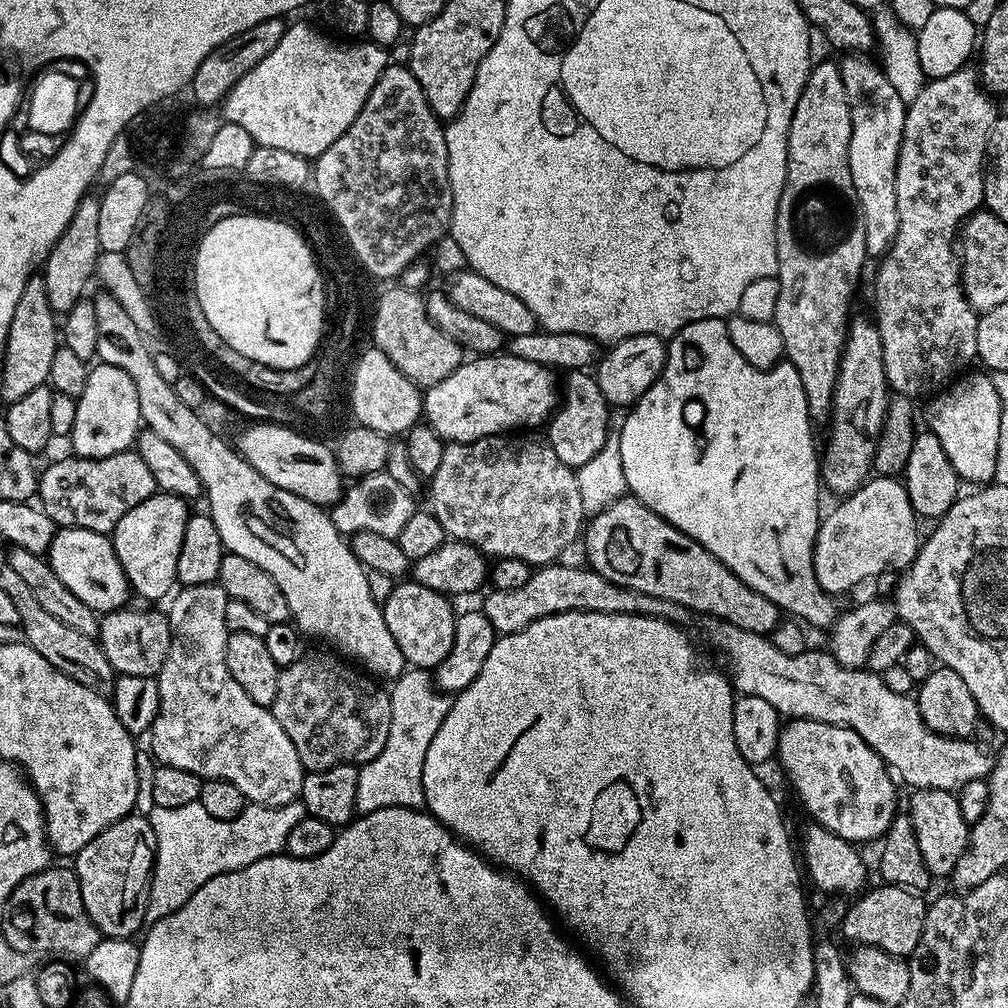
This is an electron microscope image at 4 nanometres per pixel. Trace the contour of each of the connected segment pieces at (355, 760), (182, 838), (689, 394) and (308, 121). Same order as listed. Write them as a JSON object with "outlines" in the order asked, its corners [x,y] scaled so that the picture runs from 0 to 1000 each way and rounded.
{"outlines":[[[[303,649],[296,657],[279,663],[276,688],[272,688],[268,703],[276,720],[284,724],[284,732],[292,736],[300,760],[308,766],[336,758],[360,760],[379,748],[387,728],[386,688],[336,650],[328,650]]],[[[197,796],[188,800],[177,800],[173,804],[154,801],[146,810],[153,823],[155,832],[155,856],[151,858],[151,871],[147,874],[147,884],[145,886],[147,894],[143,900],[143,916],[150,919],[156,917],[161,911],[173,907],[208,871],[216,871],[216,867],[224,867],[232,863],[240,863],[248,859],[248,855],[256,855],[265,849],[277,849],[282,845],[284,830],[288,823],[292,823],[296,813],[296,802],[293,797],[281,798],[275,802],[265,802],[262,798],[247,797],[236,808],[236,812],[231,813],[221,813],[220,812],[208,812],[204,808],[204,803]]],[[[714,315],[685,319],[662,338],[661,344],[663,354],[657,371],[649,379],[649,383],[645,383],[645,387],[641,387],[641,391],[637,391],[637,395],[622,406],[623,414],[620,415],[619,422],[613,426],[617,446],[617,466],[621,470],[623,488],[637,497],[645,506],[649,506],[649,510],[665,518],[665,522],[677,526],[677,530],[688,534],[697,544],[704,546],[704,550],[708,550],[708,554],[712,554],[712,558],[721,562],[729,571],[736,573],[736,577],[740,577],[744,585],[752,585],[752,589],[760,589],[764,597],[774,602],[775,608],[793,613],[803,624],[824,624],[831,610],[831,602],[829,603],[831,595],[828,590],[813,583],[806,558],[806,546],[809,544],[809,534],[815,515],[815,507],[813,508],[815,477],[812,440],[806,438],[808,418],[802,412],[800,387],[796,387],[796,375],[792,375],[792,367],[788,367],[788,363],[781,359],[773,359],[764,366],[750,366],[728,345],[722,330],[722,322]]],[[[287,23],[280,42],[244,72],[220,100],[221,118],[240,125],[254,144],[273,145],[307,157],[318,155],[355,117],[363,97],[367,97],[367,89],[371,89],[371,81],[385,66],[386,53],[374,44],[338,42],[313,28]]]]}

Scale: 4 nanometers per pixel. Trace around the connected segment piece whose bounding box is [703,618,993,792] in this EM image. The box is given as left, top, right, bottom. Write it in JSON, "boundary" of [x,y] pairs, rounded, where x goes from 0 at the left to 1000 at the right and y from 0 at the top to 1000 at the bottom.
{"boundary":[[[702,613],[697,618],[703,637],[718,650],[719,657],[726,662],[724,674],[734,690],[760,692],[760,696],[764,696],[766,703],[778,712],[811,714],[847,724],[871,750],[877,753],[882,763],[894,775],[897,773],[899,777],[905,778],[906,783],[930,782],[942,786],[950,784],[963,774],[975,774],[984,765],[985,751],[979,750],[974,744],[976,742],[967,733],[947,734],[923,724],[919,716],[915,716],[915,708],[911,704],[908,693],[902,688],[883,685],[874,668],[862,667],[857,663],[835,661],[820,645],[776,649],[776,645],[766,640],[763,632],[744,629],[744,625],[732,625],[732,621],[724,621],[724,617],[719,615]]]}

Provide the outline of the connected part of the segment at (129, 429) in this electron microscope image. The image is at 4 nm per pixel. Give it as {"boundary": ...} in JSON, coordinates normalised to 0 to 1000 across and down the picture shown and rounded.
{"boundary":[[[92,360],[87,367],[85,375],[85,387],[75,394],[75,410],[73,411],[73,423],[69,439],[70,447],[77,452],[85,454],[103,454],[109,450],[128,447],[134,441],[136,433],[141,428],[139,404],[137,403],[137,387],[133,387],[133,378],[125,367],[117,367],[117,363]]]}

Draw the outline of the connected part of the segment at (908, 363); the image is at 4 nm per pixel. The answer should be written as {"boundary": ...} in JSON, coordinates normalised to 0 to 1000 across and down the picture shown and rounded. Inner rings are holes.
{"boundary":[[[957,65],[951,67],[946,73],[938,73],[938,77],[921,79],[914,92],[899,103],[895,141],[891,149],[889,180],[887,181],[887,192],[891,192],[891,228],[887,232],[887,240],[872,259],[872,262],[874,262],[873,267],[869,270],[869,283],[865,286],[865,294],[869,297],[867,320],[875,335],[875,359],[879,367],[881,383],[886,390],[894,393],[910,395],[909,393],[918,392],[917,394],[920,394],[922,391],[929,391],[941,379],[948,377],[960,365],[958,363],[963,357],[969,356],[970,311],[967,306],[962,304],[960,297],[956,295],[954,263],[946,243],[949,241],[950,231],[956,219],[965,210],[973,209],[976,200],[976,154],[978,153],[978,141],[982,137],[982,125],[986,125],[990,114],[987,101],[989,102],[981,92],[976,90],[969,68],[964,65]]]}

